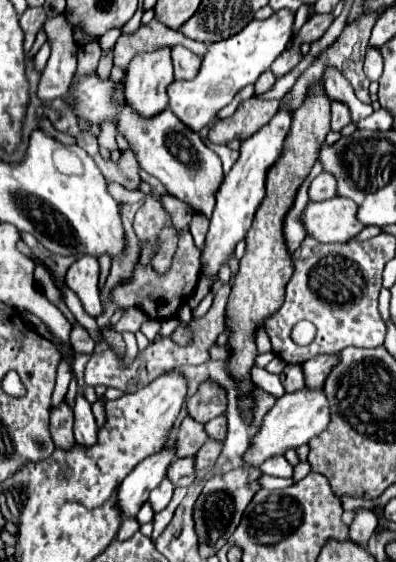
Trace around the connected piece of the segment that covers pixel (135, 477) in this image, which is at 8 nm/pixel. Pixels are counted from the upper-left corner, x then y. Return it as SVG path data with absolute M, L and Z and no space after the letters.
M162 450L154 456L142 460L120 484L118 488L118 508L122 508L122 518L136 516L142 504L148 500L150 490L154 490L166 476L166 470L174 458L172 450Z

